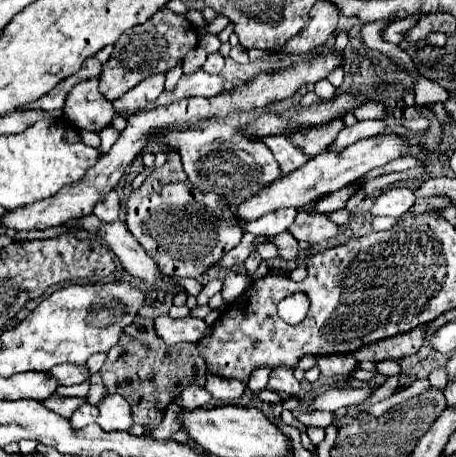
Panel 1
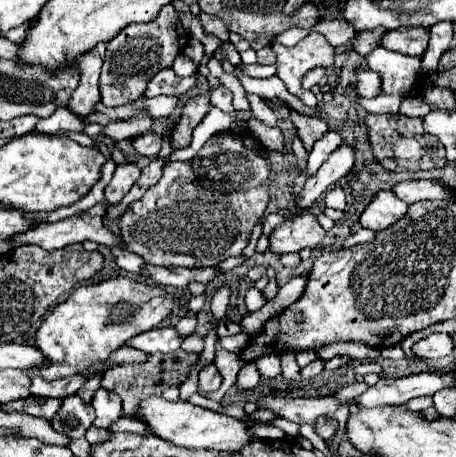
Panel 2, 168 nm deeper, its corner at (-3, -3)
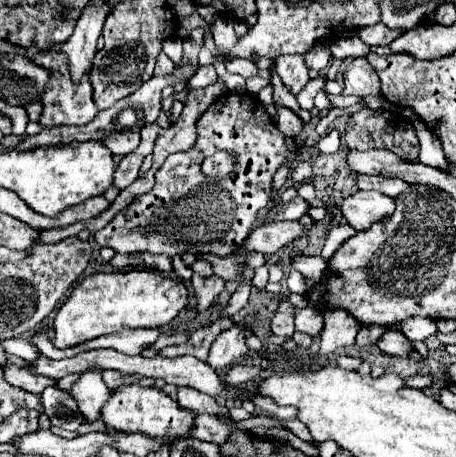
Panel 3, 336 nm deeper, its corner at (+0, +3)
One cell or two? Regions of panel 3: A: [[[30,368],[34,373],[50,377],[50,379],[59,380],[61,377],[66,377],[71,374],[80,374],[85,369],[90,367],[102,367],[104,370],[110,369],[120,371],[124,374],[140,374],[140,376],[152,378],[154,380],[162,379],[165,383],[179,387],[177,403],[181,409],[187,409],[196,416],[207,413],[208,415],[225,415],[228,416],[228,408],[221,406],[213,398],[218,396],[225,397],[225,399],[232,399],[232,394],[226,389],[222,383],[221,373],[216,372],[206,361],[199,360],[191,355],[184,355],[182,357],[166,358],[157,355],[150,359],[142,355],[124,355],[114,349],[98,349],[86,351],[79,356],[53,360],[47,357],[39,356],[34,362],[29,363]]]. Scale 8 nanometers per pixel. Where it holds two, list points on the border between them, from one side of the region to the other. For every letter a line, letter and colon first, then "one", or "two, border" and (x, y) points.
A: two, border (179, 387), (181, 385), (190, 386), (212, 397)

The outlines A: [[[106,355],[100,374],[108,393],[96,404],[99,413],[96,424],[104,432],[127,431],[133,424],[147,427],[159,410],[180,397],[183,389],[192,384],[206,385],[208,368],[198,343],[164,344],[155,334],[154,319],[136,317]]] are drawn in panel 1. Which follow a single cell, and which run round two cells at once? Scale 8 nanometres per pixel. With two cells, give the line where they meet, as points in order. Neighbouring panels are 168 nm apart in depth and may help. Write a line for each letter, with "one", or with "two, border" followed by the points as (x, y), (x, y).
A: two, border (108, 393), (117, 392), (126, 401), (130, 406), (130, 416), (134, 423)

